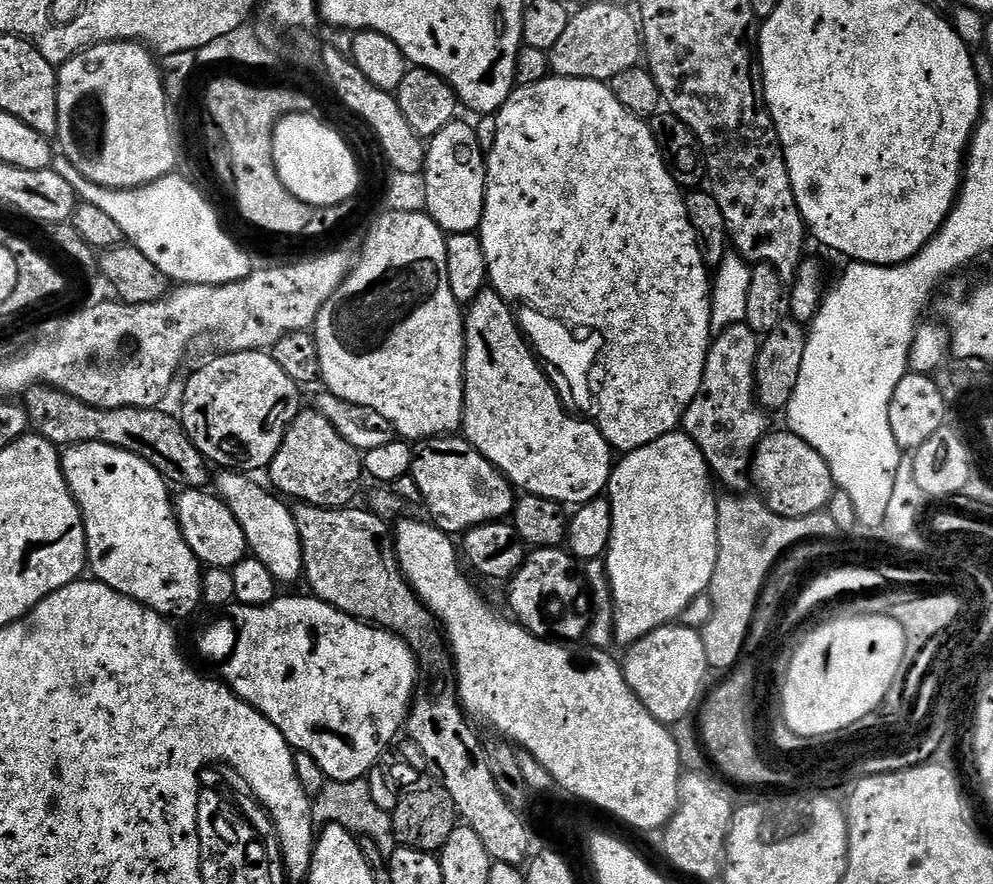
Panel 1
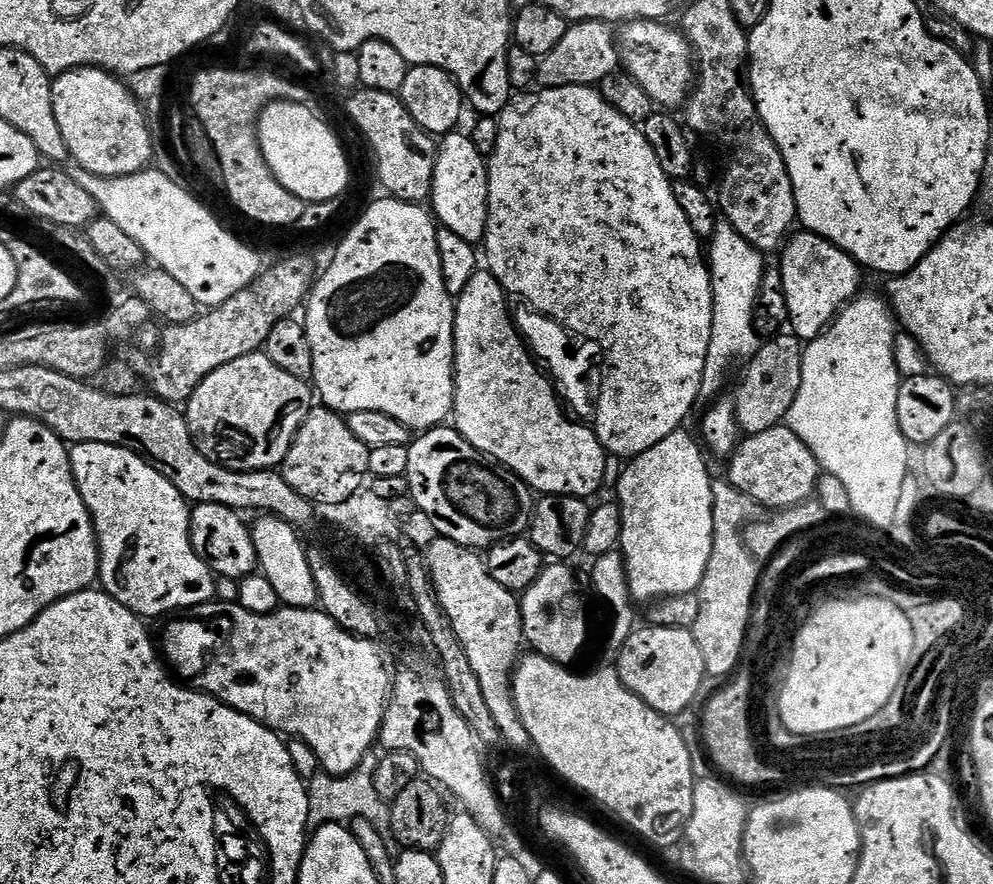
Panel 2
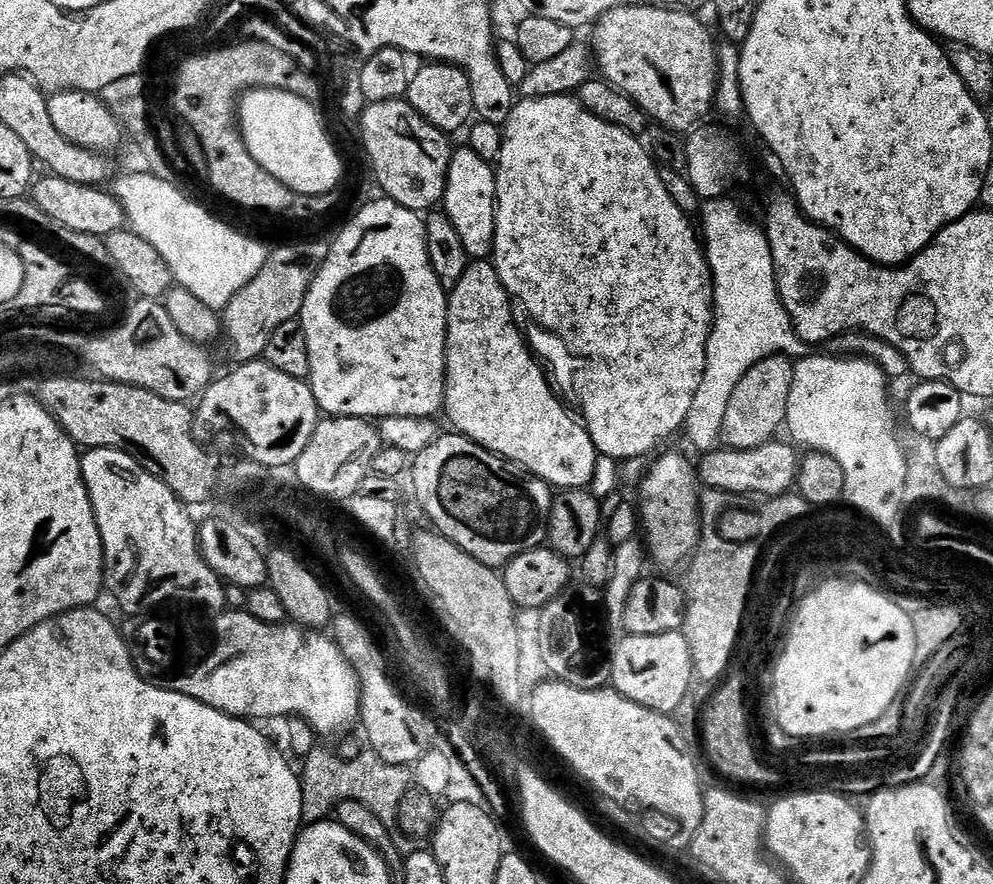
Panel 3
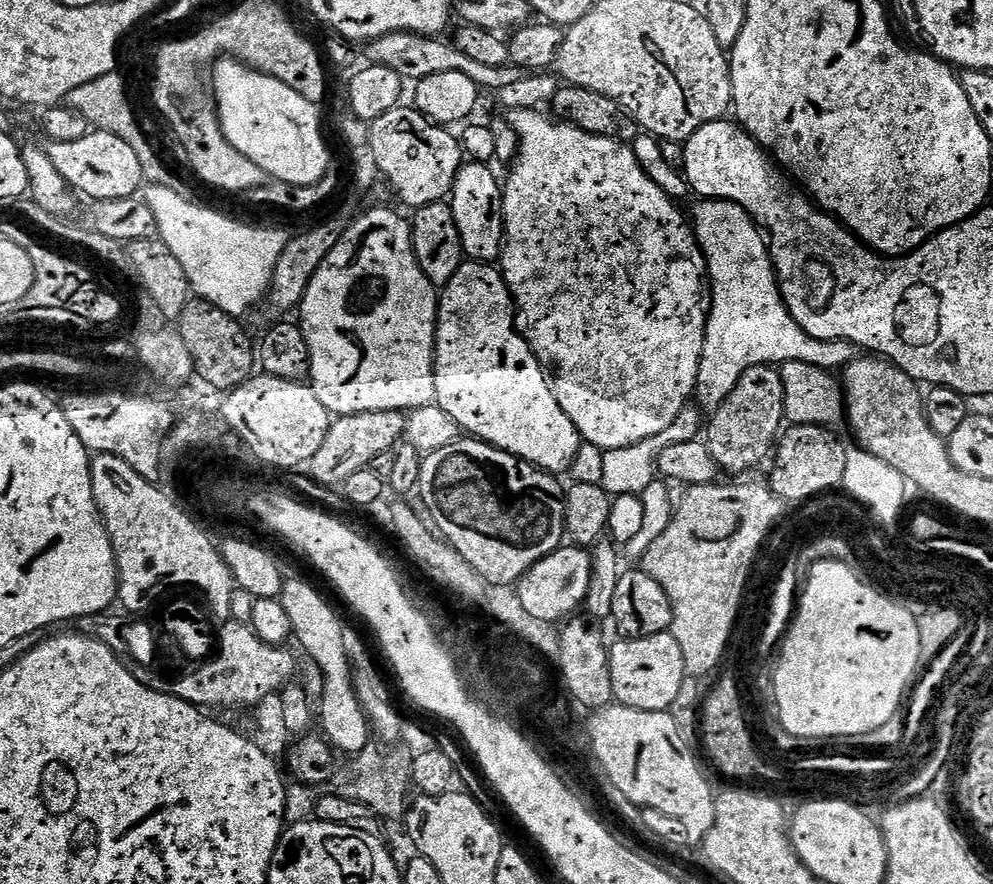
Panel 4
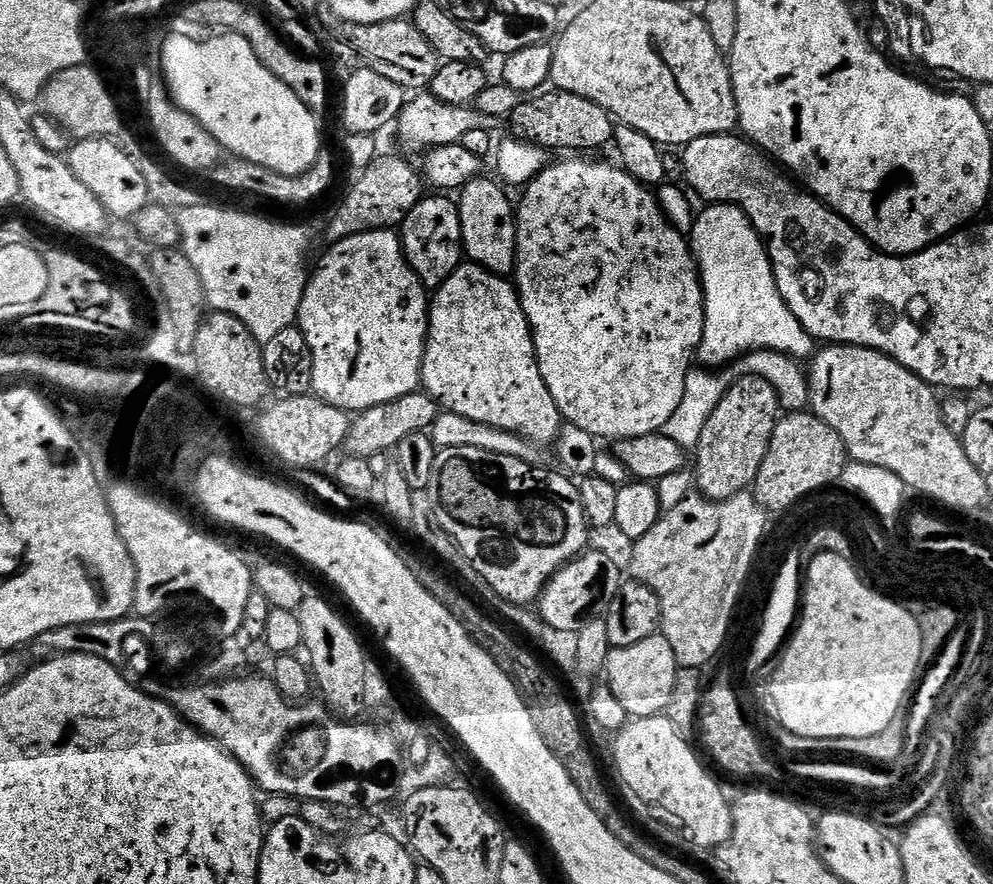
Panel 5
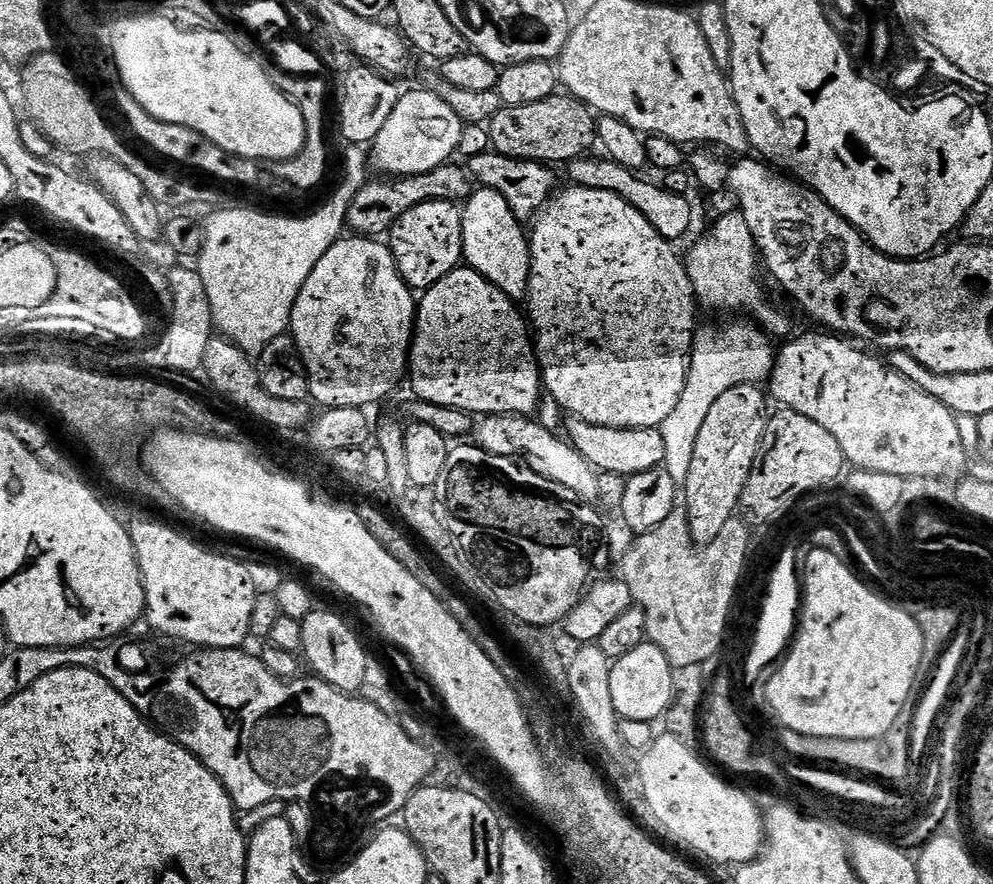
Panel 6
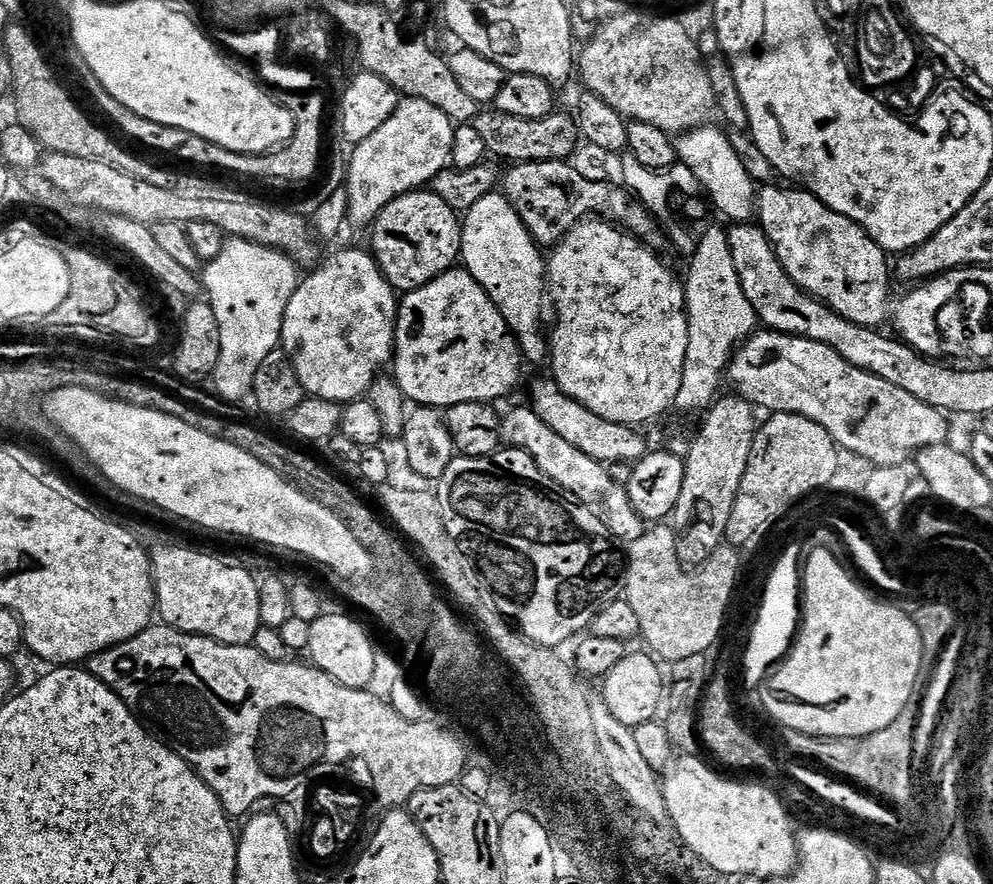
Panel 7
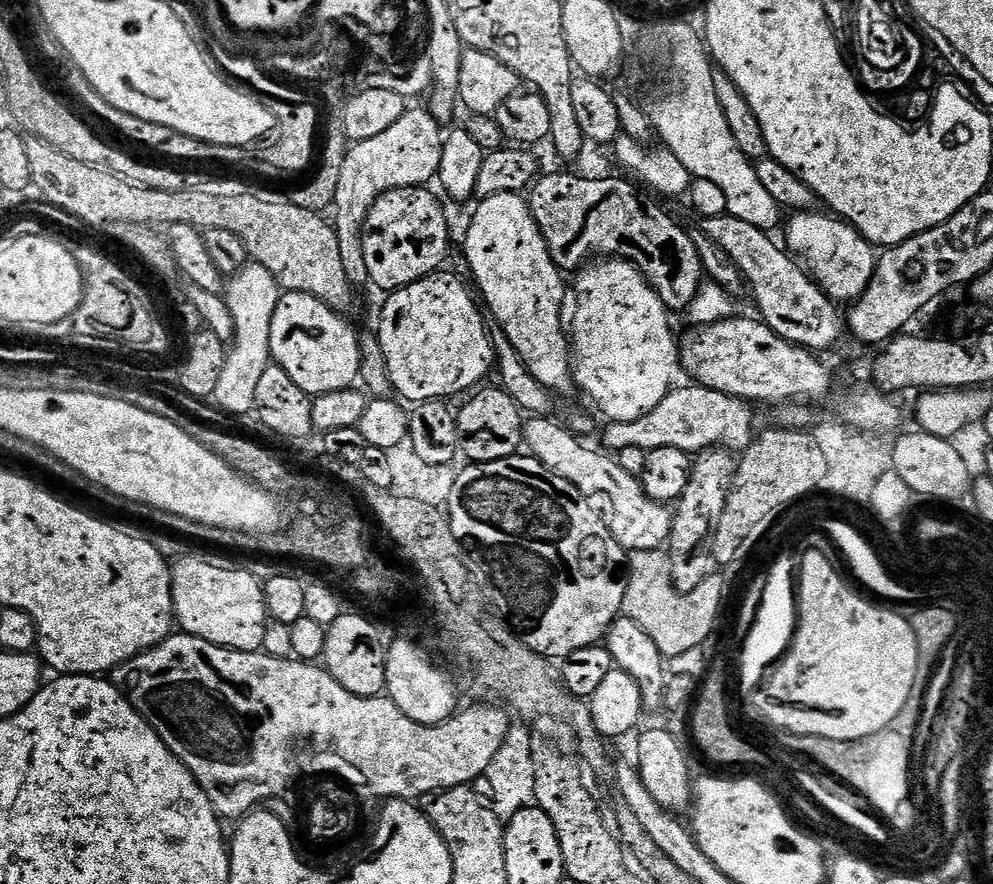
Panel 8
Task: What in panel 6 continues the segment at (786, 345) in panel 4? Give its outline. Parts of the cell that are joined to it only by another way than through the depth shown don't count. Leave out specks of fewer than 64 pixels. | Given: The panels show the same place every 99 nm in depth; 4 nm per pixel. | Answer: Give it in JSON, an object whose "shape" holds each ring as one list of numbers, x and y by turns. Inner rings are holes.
{"shape":[[732,210,725,216,720,216,712,224,712,229,686,252,686,263,690,282,696,291,697,301,708,308,713,308,716,312,745,312,745,317,751,318,759,324,769,336,773,338,788,338,793,335,792,320,784,312,779,312,774,305,768,301,768,296,764,293,764,284,760,281,760,272,762,276,762,260,758,255,756,239,754,234,750,234,750,226,746,226,746,218,739,210]]}

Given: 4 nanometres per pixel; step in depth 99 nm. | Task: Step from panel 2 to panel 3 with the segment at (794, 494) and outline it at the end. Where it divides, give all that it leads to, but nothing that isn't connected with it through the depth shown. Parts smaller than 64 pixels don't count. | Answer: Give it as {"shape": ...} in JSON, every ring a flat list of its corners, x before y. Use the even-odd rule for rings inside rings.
{"shape":[[777,438,762,446,754,446,754,450,734,450,721,446,714,452,703,453,699,457,700,464,698,460,699,483,708,490,733,492,753,498,791,493,800,474,801,457,796,456,797,449,791,443,783,444,782,440]]}

